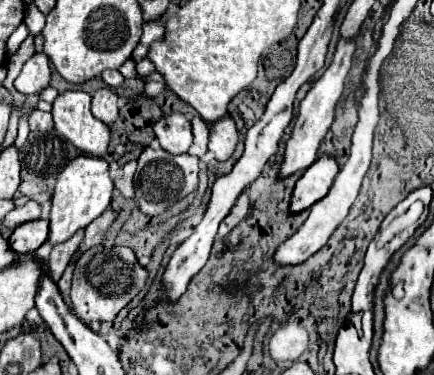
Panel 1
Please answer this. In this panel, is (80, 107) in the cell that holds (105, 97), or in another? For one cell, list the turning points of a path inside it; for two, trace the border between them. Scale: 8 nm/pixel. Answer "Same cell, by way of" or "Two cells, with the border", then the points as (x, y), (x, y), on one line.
Two cells, with the border (92, 95), (92, 114), (94, 114), (94, 116), (98, 118), (98, 120), (102, 120), (103, 123), (110, 125)

